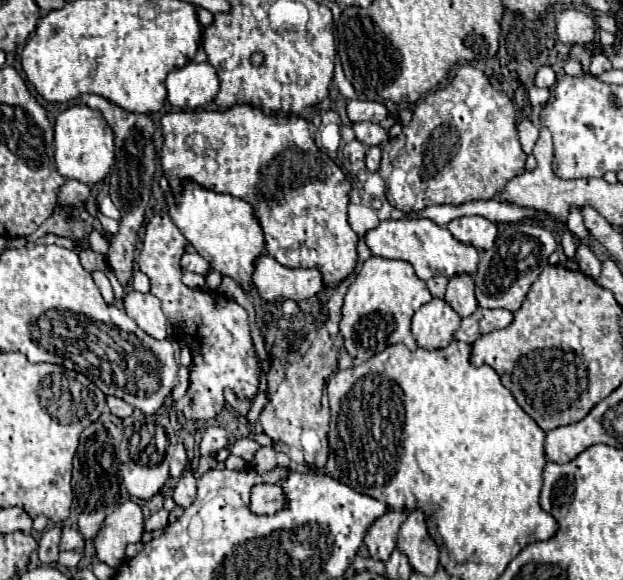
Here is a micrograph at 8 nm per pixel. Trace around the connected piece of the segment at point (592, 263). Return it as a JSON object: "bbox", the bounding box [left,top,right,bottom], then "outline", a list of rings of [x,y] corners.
{"bbox":[575,243,601,279],"outline":[[[577,243],[577,251],[575,257],[579,261],[579,271],[597,279],[601,275],[601,261],[595,257],[595,253],[585,245],[585,243]]]}

